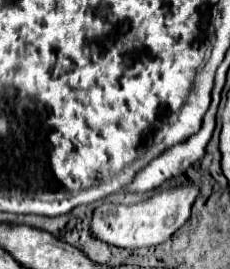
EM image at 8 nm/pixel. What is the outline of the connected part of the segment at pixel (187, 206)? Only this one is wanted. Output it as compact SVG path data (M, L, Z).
M175 187L155 193L151 199L141 201L137 205L115 205L115 203L101 203L93 209L93 217L89 223L91 237L121 249L139 249L151 247L167 241L191 215L191 205L197 199L197 187Z

